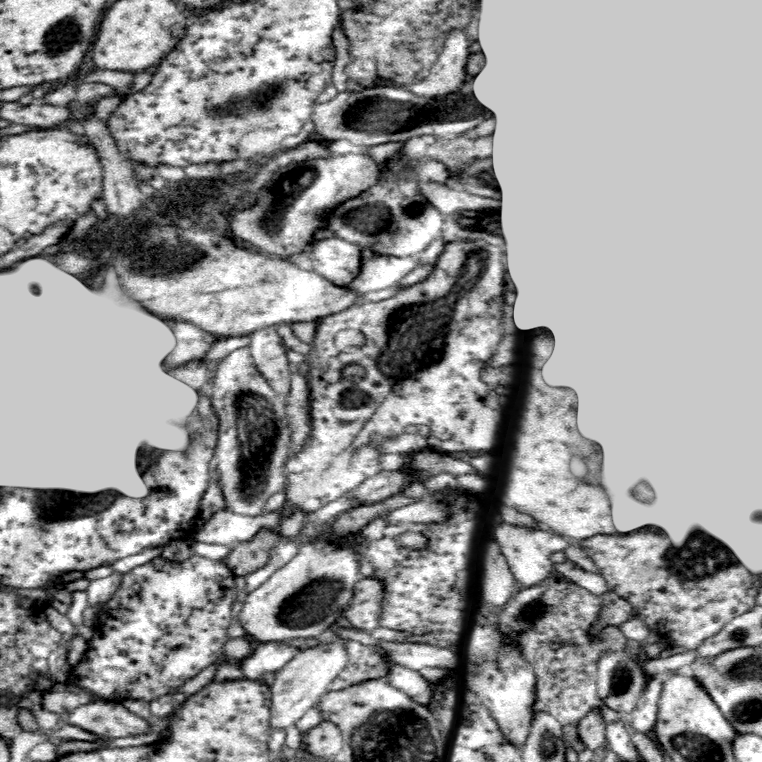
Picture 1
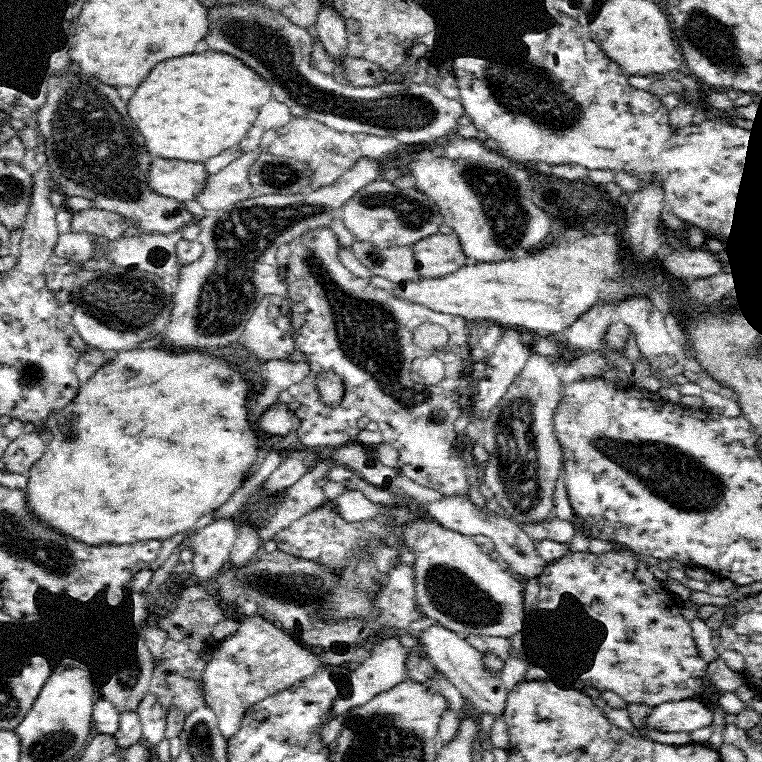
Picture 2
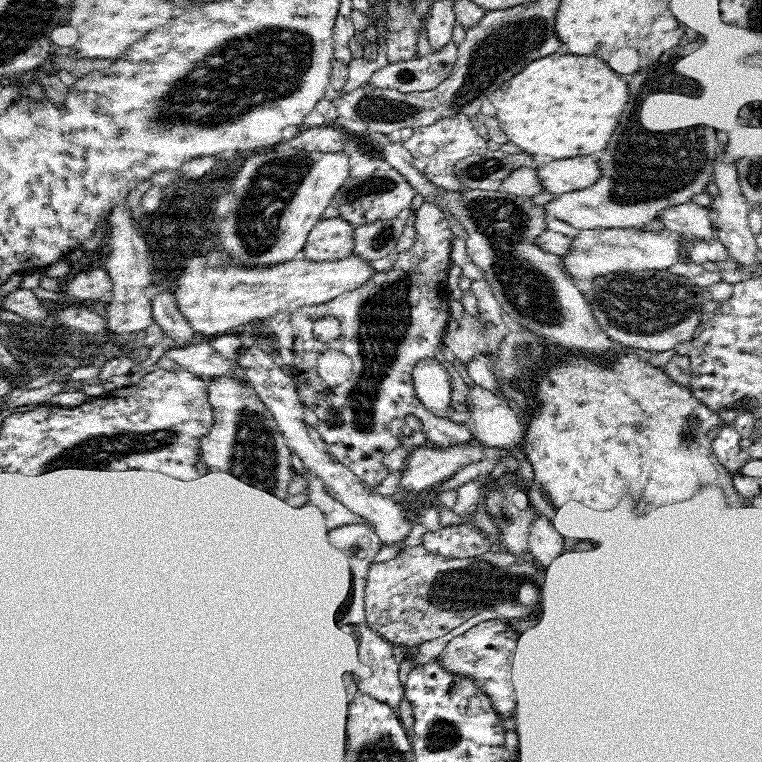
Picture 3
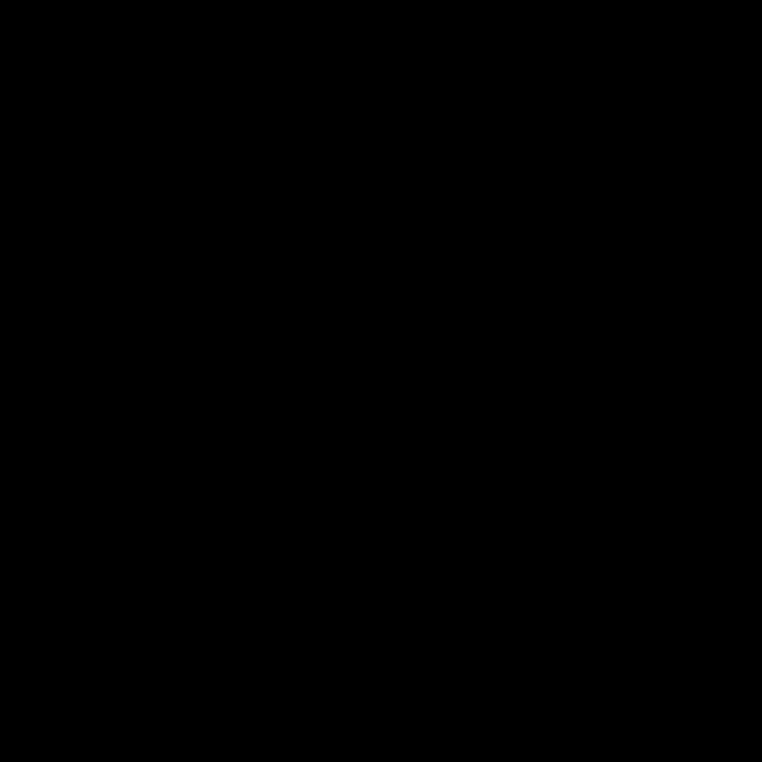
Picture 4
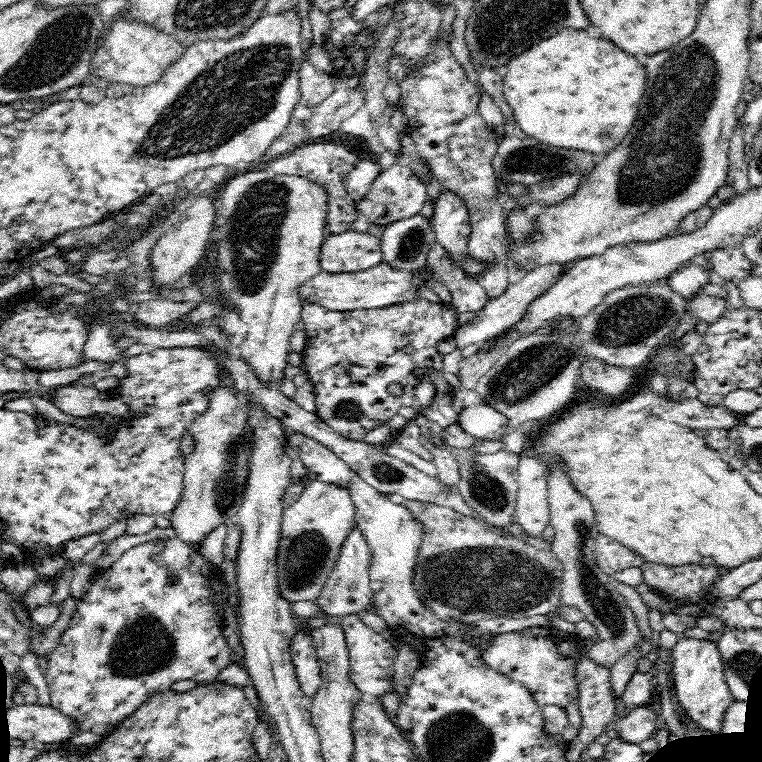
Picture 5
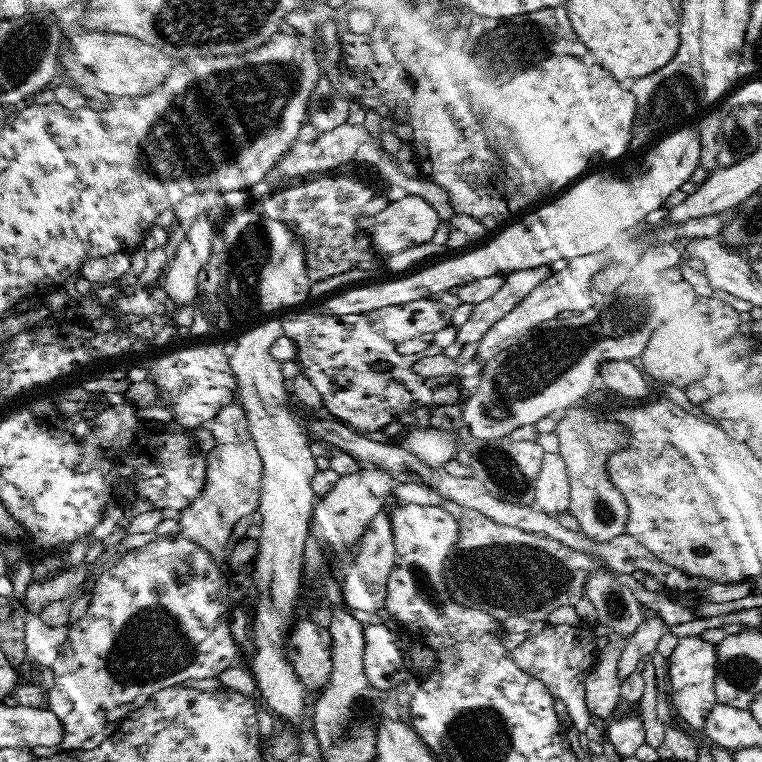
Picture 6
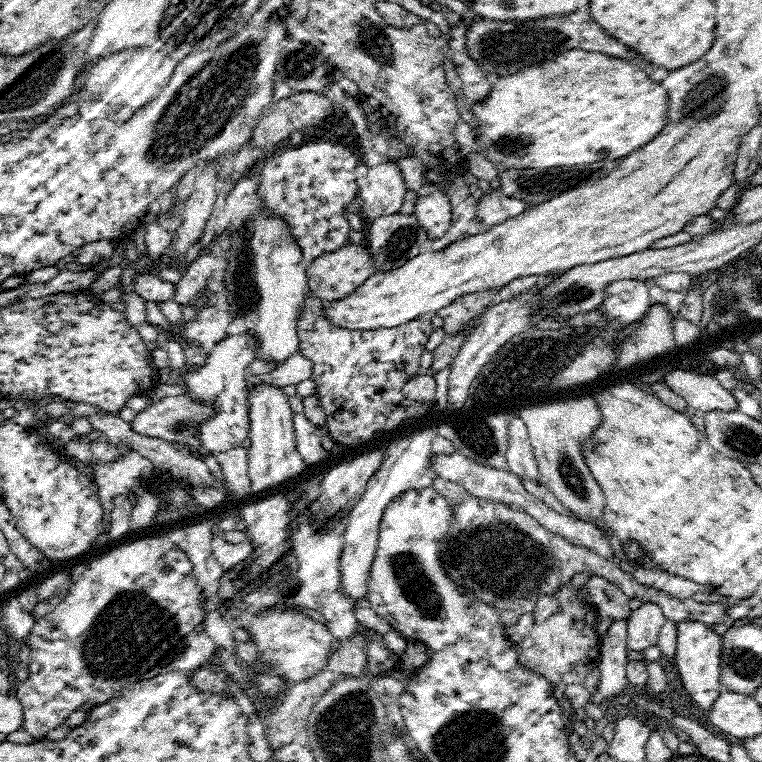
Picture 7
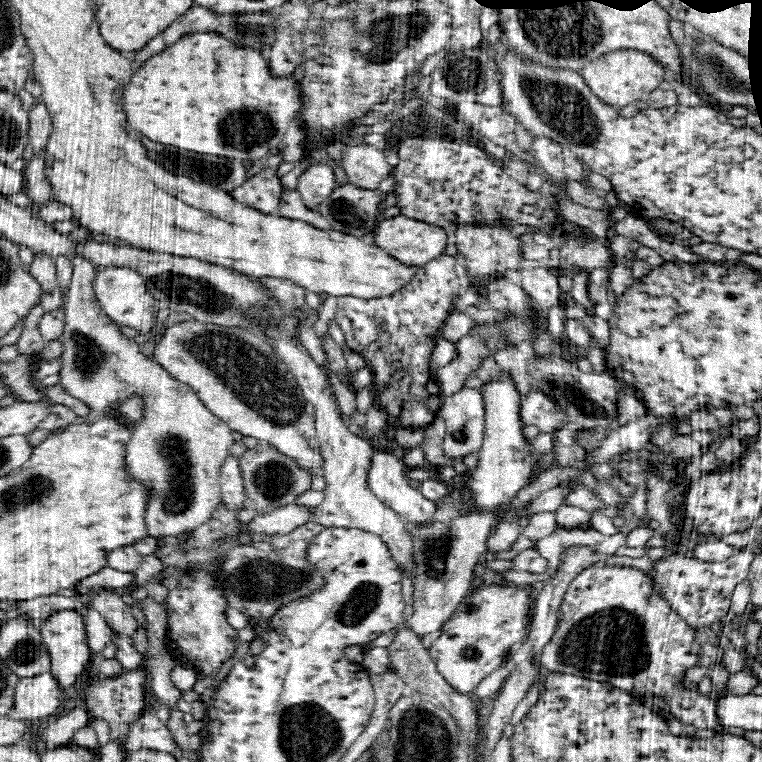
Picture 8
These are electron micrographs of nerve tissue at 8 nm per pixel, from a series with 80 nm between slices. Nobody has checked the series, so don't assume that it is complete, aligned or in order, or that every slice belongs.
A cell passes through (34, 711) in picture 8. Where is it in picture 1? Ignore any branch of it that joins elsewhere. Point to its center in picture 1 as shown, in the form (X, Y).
(754, 756)

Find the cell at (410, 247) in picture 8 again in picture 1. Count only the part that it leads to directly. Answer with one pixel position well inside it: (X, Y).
(338, 260)

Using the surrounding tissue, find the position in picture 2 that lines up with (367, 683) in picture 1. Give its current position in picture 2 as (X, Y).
(410, 680)

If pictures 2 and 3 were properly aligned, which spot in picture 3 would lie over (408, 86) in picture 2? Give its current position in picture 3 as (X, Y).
(375, 84)

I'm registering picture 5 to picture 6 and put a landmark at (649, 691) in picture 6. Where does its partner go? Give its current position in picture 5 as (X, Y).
(654, 684)

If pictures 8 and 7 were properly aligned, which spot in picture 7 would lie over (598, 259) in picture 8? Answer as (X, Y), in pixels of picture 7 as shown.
(159, 288)

